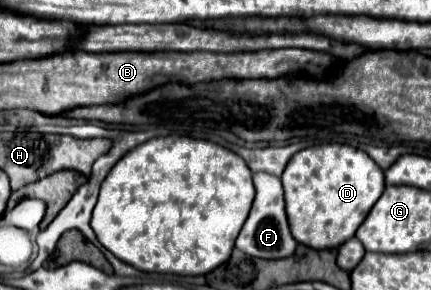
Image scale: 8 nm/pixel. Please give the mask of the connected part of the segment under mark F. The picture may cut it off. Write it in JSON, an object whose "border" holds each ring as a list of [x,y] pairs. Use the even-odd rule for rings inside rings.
{"border":[[[253,174],[253,184],[255,184],[255,202],[251,208],[251,214],[237,238],[237,248],[245,252],[247,256],[257,256],[265,260],[277,260],[277,258],[289,258],[297,242],[293,240],[285,216],[285,202],[283,202],[283,186],[279,178],[273,178],[271,174]]]}

